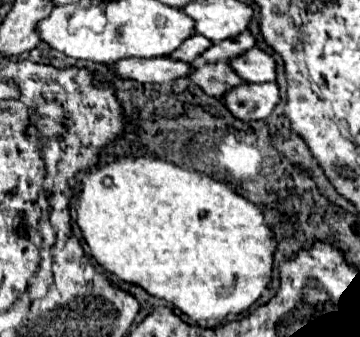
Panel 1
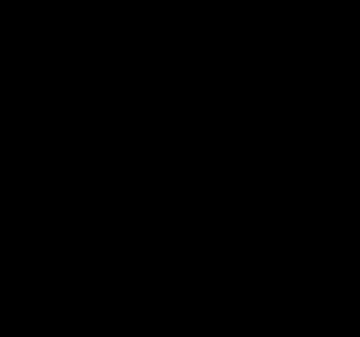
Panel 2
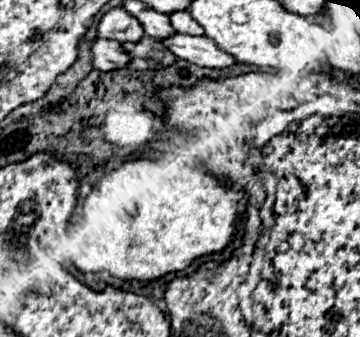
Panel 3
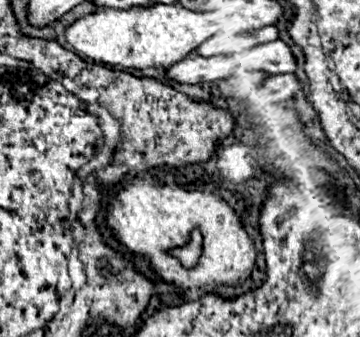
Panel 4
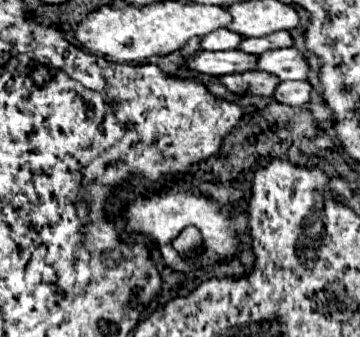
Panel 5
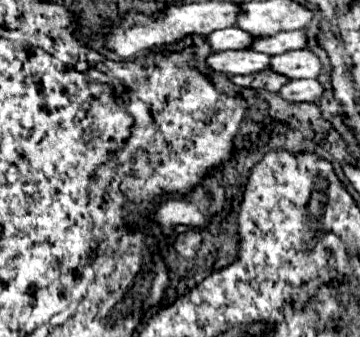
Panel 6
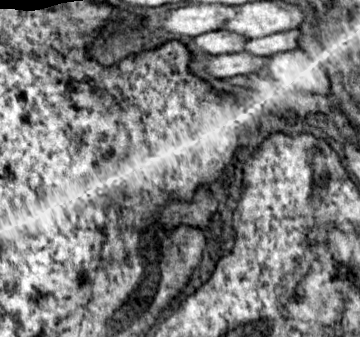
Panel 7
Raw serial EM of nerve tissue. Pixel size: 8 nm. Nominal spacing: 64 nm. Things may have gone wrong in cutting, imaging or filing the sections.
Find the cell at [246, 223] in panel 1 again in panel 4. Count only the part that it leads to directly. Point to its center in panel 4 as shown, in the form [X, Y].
[149, 219]

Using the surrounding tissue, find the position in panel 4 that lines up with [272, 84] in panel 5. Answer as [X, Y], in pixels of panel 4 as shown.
[267, 79]

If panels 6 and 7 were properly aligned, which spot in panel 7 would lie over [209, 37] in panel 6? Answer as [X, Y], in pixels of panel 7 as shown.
[190, 42]

